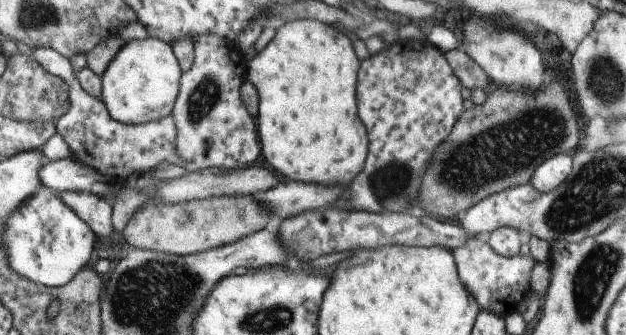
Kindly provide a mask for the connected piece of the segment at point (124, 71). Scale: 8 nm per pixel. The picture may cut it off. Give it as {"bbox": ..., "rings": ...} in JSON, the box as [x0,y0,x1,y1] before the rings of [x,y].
{"bbox":[100,37,181,125],"rings":[[[150,37],[129,40],[100,75],[100,100],[108,114],[125,125],[137,125],[167,117],[179,89],[181,72],[170,44]]]}

